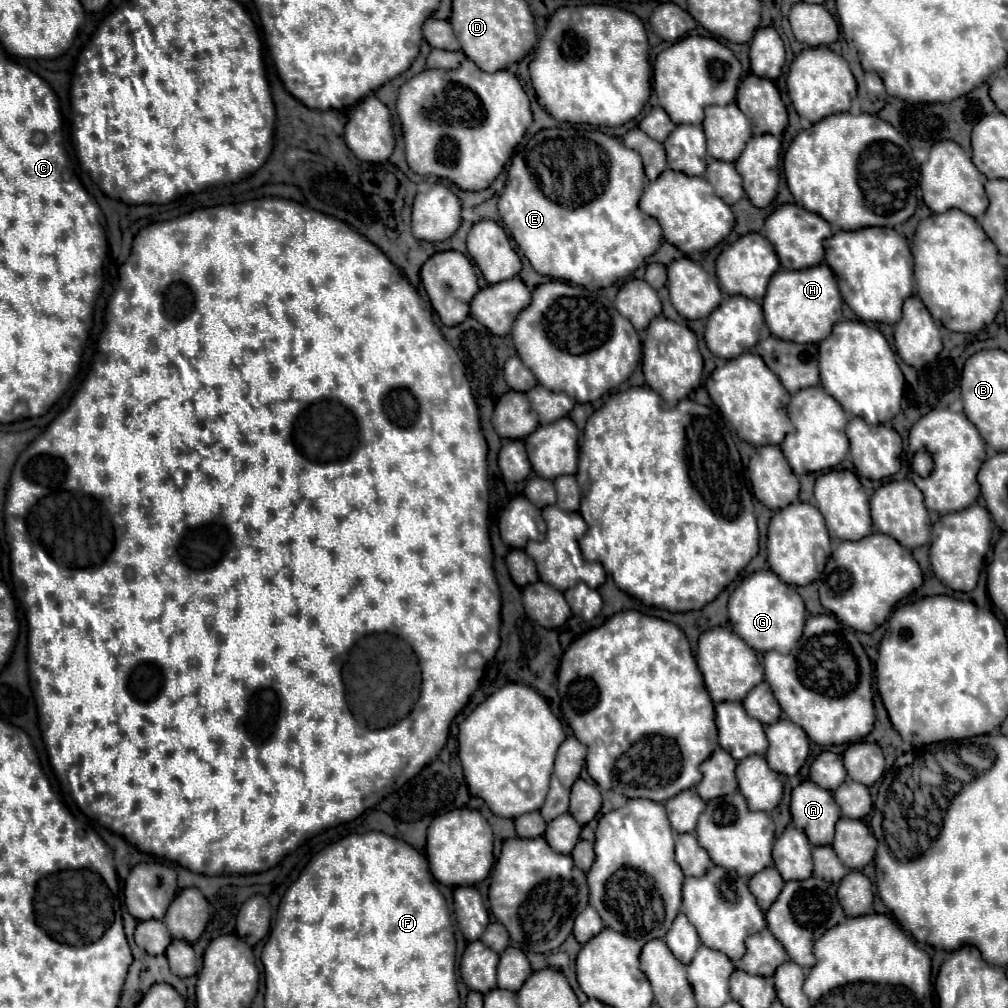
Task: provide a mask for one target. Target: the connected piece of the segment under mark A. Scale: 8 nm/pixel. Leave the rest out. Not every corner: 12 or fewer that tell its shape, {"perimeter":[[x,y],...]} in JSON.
{"perimeter":[[812,781],[792,791],[794,825],[830,845],[840,807]]}

